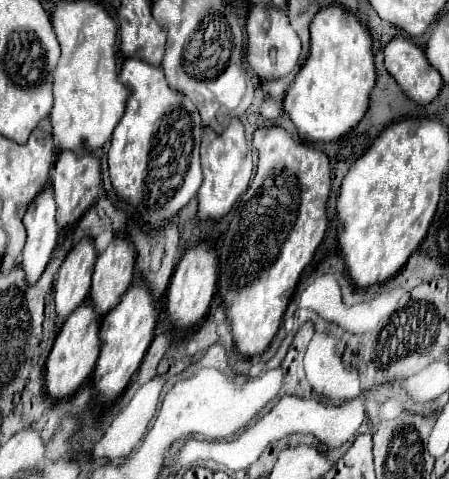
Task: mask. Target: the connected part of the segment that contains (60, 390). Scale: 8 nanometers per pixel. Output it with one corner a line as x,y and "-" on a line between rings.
86,301
84,305
80,305
80,309
76,309
68,321
64,321
54,347
48,355
46,361
46,373
44,373
44,387
48,397
60,401
60,399
68,399
72,397
92,375
96,359
98,359
98,351
100,351
100,337
98,337
98,327
100,321
96,317
94,307
90,305
90,301

